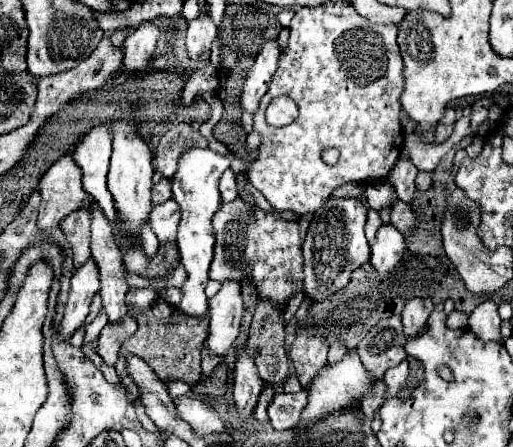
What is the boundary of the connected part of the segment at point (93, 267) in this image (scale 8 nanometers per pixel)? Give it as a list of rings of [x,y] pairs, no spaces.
[[[91,257],[87,263],[75,269],[71,277],[71,293],[65,307],[65,317],[59,327],[61,339],[69,339],[75,333],[75,329],[83,325],[83,321],[89,315],[89,303],[97,291],[99,291],[99,269]]]

